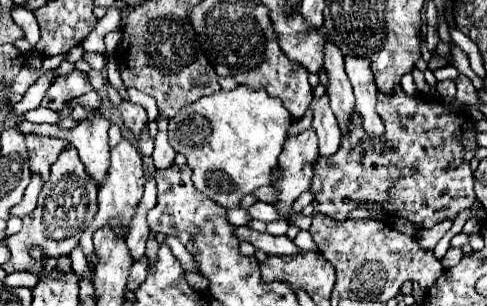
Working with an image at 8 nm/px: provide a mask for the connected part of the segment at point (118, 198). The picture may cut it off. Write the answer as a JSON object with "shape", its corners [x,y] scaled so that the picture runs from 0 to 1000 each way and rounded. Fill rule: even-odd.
{"shape":[[[246,454],[246,467],[226,487],[226,507],[230,507],[230,533],[226,533],[226,552],[218,565],[218,592],[205,605],[205,624],[201,624],[201,676],[205,676],[205,690],[201,690],[201,703],[197,703],[197,716],[193,716],[185,742],[168,761],[162,794],[189,869],[199,863],[199,837],[195,837],[189,791],[193,755],[211,742],[226,709],[246,703],[246,716],[255,716],[255,761],[259,761],[267,709],[275,703],[275,683],[279,683],[279,670],[283,670],[283,657],[287,657],[292,631],[296,631],[296,592],[300,592],[296,585],[292,507],[287,507],[283,480],[267,454]]]}

